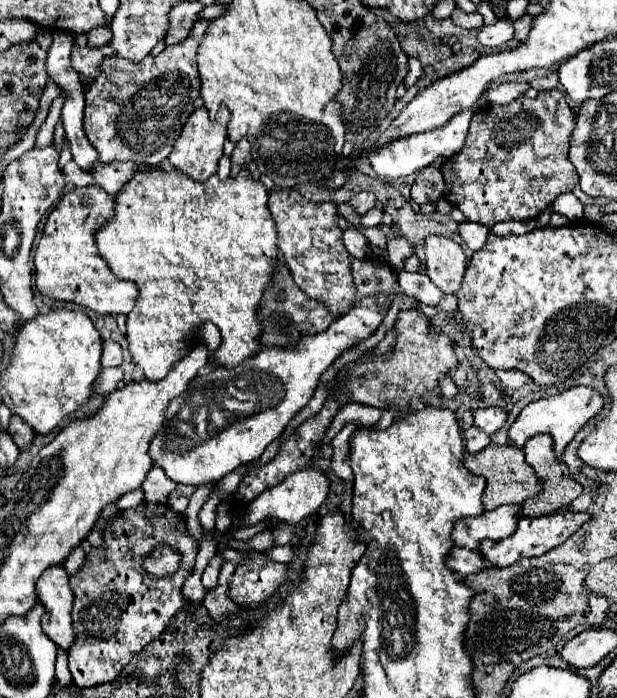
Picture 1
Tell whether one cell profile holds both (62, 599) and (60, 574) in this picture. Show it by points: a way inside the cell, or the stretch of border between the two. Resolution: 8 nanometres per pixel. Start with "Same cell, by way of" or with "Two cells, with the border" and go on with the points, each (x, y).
Same cell, by way of (59, 602), (48, 582)

